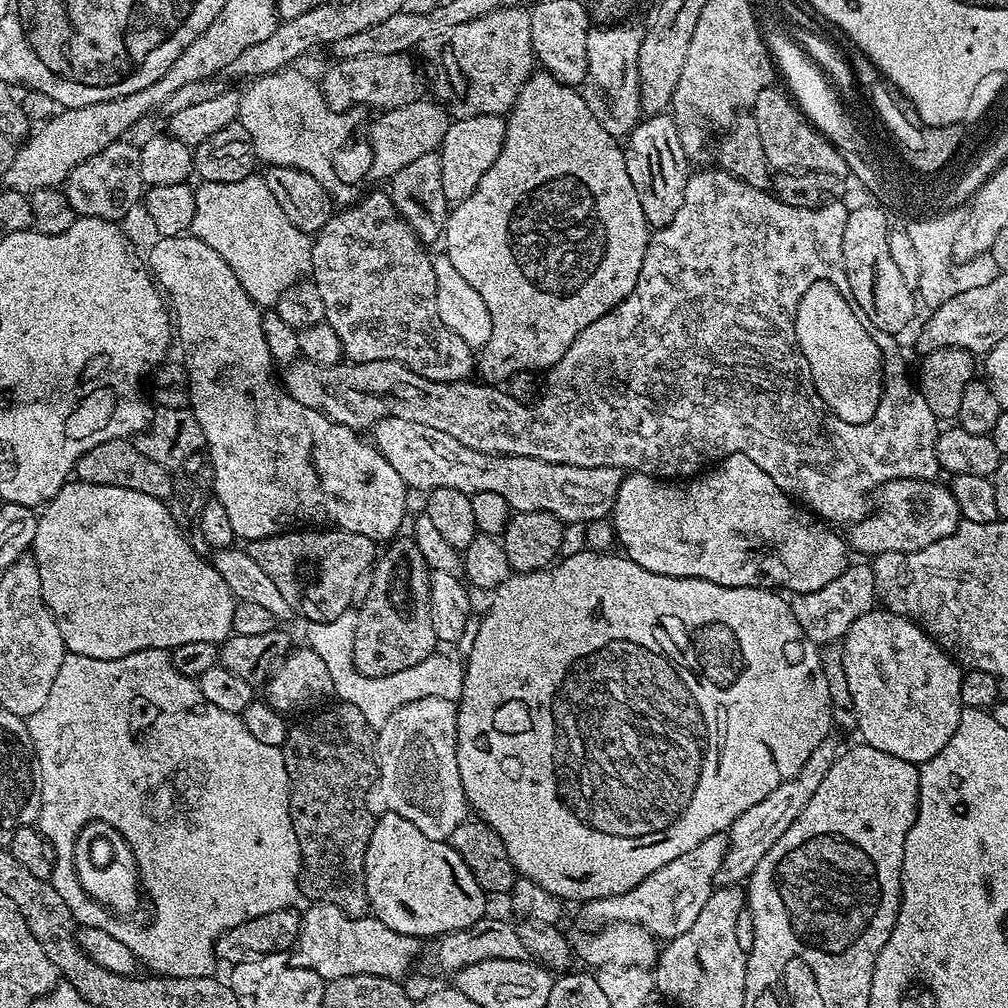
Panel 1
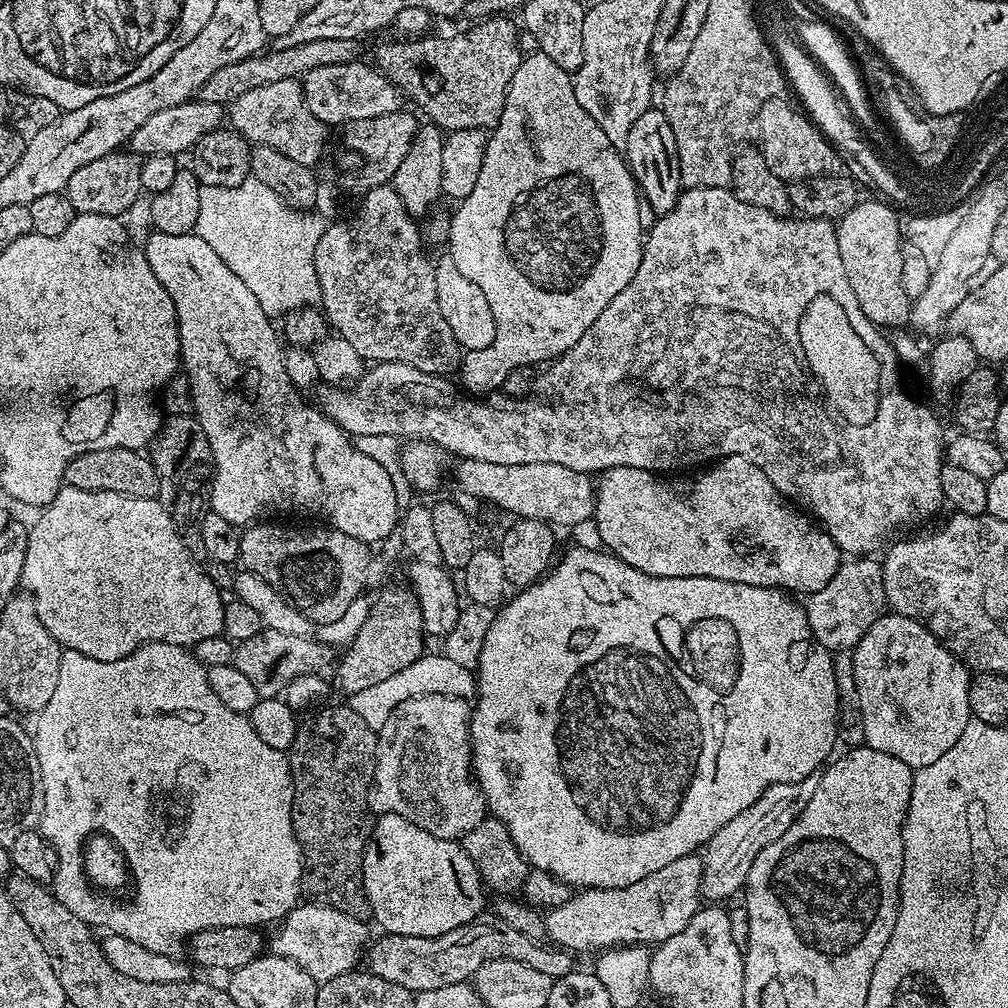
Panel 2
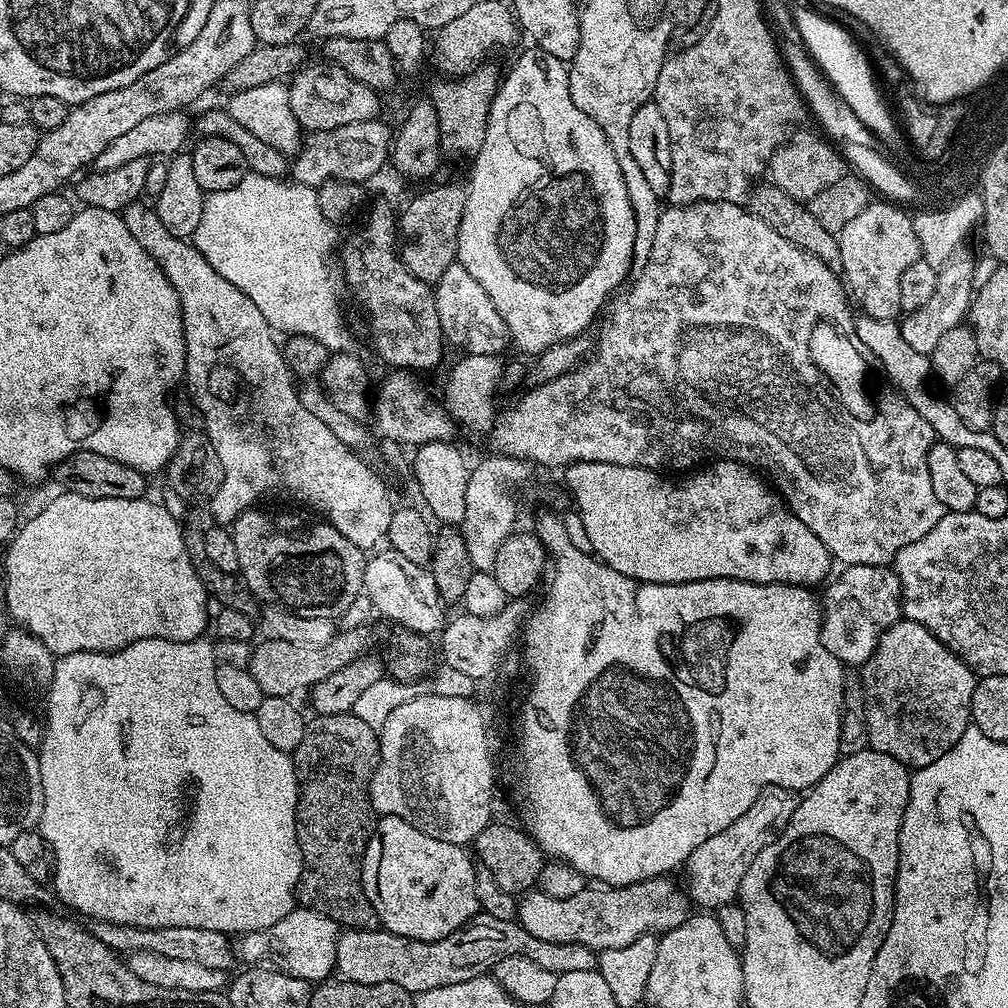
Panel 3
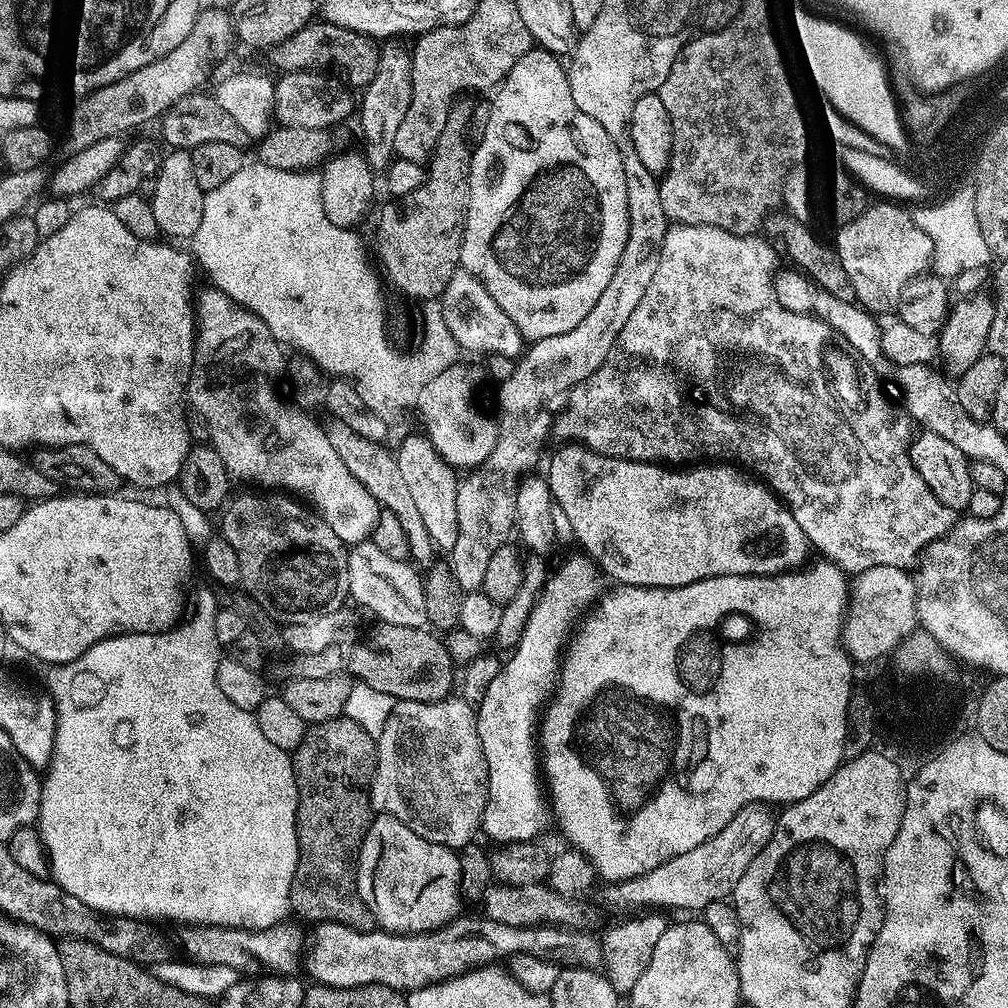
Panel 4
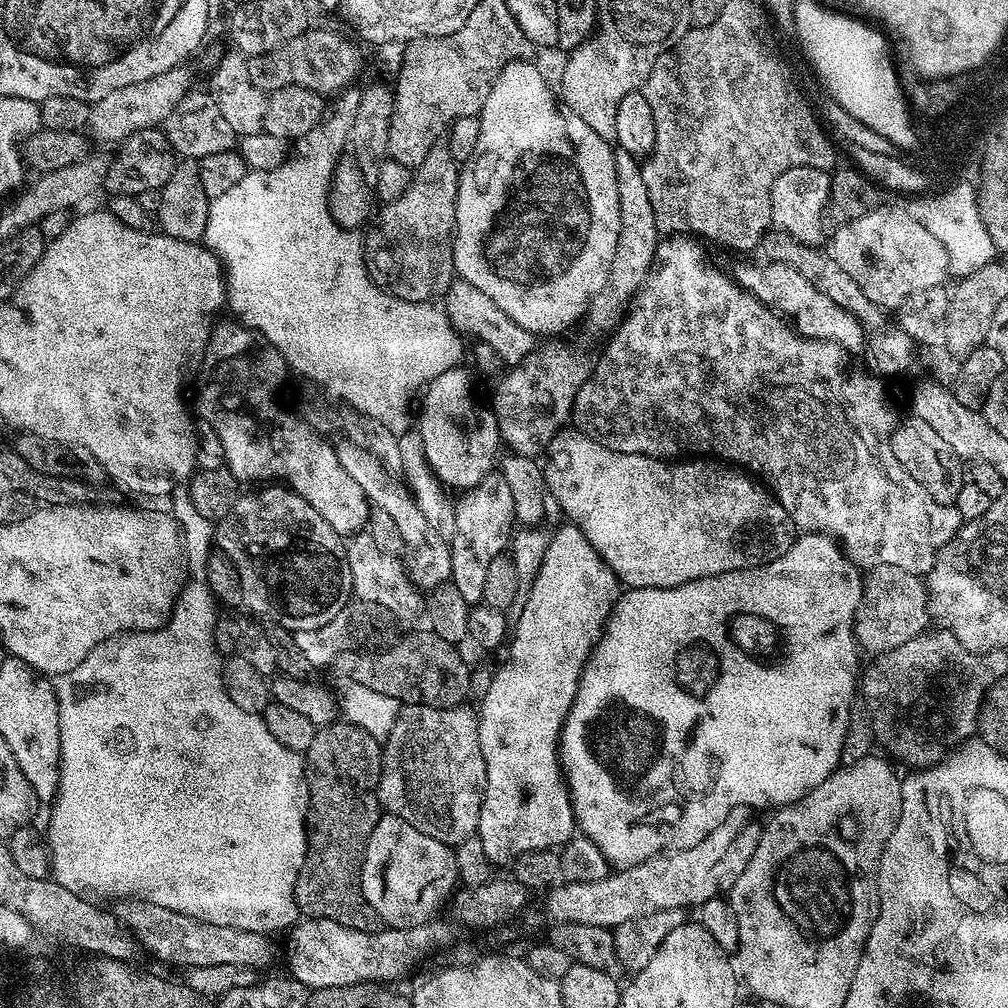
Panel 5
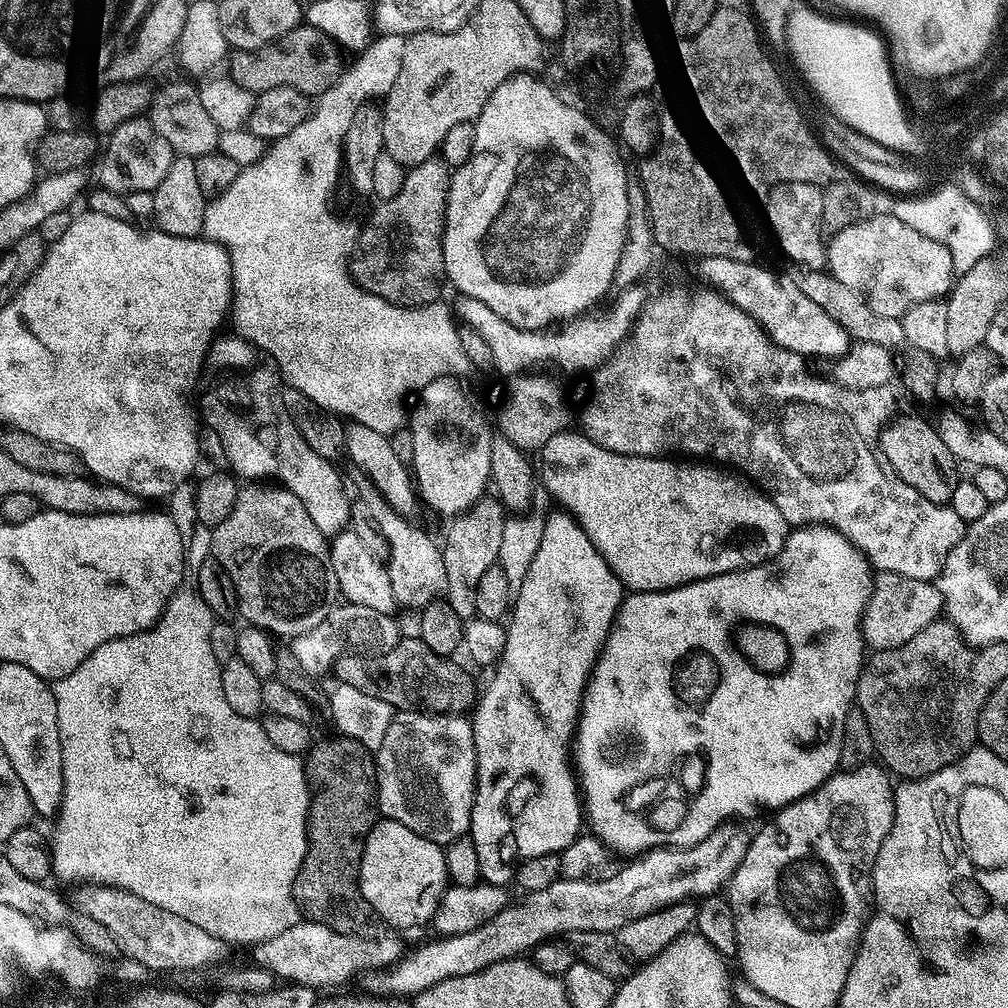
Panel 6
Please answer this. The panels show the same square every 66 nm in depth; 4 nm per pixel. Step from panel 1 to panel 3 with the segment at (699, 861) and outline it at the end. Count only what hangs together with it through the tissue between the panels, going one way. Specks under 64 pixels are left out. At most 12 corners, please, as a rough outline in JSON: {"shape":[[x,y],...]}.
{"shape":[[668,876],[574,898],[525,892],[515,919],[542,942],[599,954],[687,920]]}

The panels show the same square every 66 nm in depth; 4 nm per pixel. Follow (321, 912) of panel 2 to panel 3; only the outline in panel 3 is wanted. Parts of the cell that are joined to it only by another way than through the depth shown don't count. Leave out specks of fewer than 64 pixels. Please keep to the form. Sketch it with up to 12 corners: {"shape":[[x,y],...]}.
{"shape":[[303,906],[234,952],[299,980],[323,982],[336,967],[341,929]]}

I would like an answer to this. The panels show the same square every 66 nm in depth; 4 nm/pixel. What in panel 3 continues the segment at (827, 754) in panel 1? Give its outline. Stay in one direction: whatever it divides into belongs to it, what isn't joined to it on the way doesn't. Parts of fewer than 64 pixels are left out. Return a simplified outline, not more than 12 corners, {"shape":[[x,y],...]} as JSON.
{"shape":[[767,788],[690,854],[686,891],[715,910],[784,832],[798,803]]}

